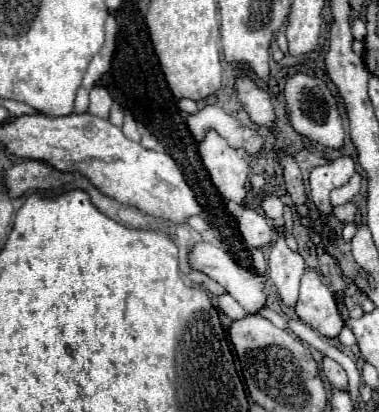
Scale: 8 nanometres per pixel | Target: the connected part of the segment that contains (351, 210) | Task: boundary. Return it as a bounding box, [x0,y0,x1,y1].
[333,202,361,224]

